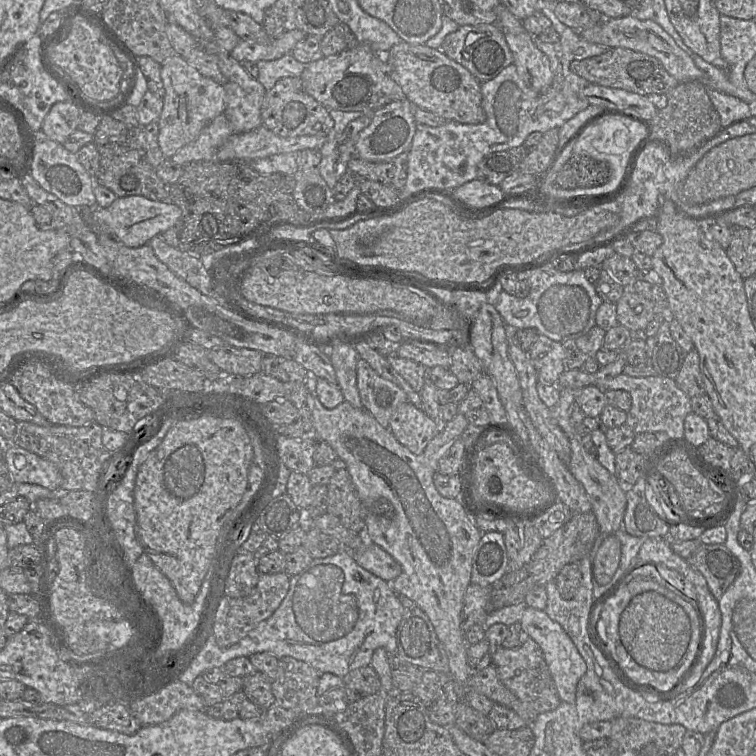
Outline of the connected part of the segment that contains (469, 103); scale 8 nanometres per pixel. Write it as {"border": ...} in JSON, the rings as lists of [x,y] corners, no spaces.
{"border":[[[402,41],[384,53],[383,57],[389,65],[392,79],[401,88],[401,94],[413,105],[433,112],[447,121],[464,124],[481,124],[486,121],[486,113],[482,107],[481,82],[440,49]]]}

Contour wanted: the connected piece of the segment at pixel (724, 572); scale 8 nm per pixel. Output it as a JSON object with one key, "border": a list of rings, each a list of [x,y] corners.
{"border":[[[699,543],[691,557],[685,560],[704,576],[710,592],[717,600],[719,600],[740,573],[739,560],[724,544]]]}

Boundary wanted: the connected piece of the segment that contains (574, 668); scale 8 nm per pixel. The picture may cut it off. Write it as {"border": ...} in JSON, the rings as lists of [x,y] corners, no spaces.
{"border":[[[527,607],[520,620],[522,629],[542,650],[546,665],[561,702],[572,703],[576,698],[577,684],[586,672],[586,663],[577,647],[562,626],[552,620],[544,610]]]}

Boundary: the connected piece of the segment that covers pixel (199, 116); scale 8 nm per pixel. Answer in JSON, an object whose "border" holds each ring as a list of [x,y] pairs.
{"border":[[[178,54],[172,55],[161,64],[161,79],[165,95],[158,120],[158,144],[167,159],[172,158],[179,149],[196,140],[205,126],[224,113],[225,90],[213,79],[201,75]]]}

